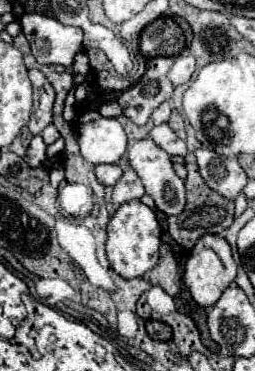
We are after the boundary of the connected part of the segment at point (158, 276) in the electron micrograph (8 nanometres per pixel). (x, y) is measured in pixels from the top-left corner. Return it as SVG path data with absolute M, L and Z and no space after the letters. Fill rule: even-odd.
M162 245L160 247L160 261L158 261L158 265L150 271L150 275L148 275L148 281L152 283L152 285L158 285L158 287L162 287L168 295L178 295L180 293L180 269L178 269L178 265L176 265L176 259L174 259L174 255L172 255L172 249L170 249L170 245Z

